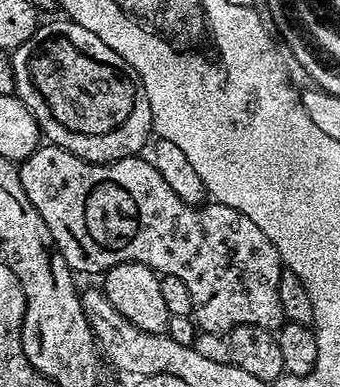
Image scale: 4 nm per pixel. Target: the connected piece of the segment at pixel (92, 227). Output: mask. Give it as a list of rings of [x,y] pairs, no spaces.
[[[41,145],[30,153],[28,159],[19,164],[18,172],[20,184],[26,193],[26,197],[30,199],[30,205],[34,205],[34,209],[38,209],[42,221],[46,221],[48,238],[51,239],[56,254],[63,259],[65,265],[72,268],[73,272],[85,271],[88,275],[97,274],[96,276],[99,276],[101,273],[109,271],[114,265],[141,263],[155,271],[159,276],[178,277],[186,284],[186,289],[190,289],[190,297],[192,298],[191,316],[197,328],[205,335],[227,336],[228,332],[236,327],[261,327],[275,333],[284,326],[286,320],[282,313],[282,300],[278,298],[278,285],[282,274],[280,254],[270,241],[270,237],[266,237],[266,233],[262,233],[262,229],[258,229],[258,225],[254,225],[254,221],[250,221],[250,217],[238,213],[238,209],[230,209],[226,205],[215,201],[208,201],[203,205],[191,205],[182,201],[174,193],[174,189],[170,189],[170,185],[166,185],[166,181],[162,181],[162,173],[158,173],[158,169],[154,169],[152,162],[144,157],[119,159],[117,163],[88,163],[82,157],[78,157],[61,147]]]

